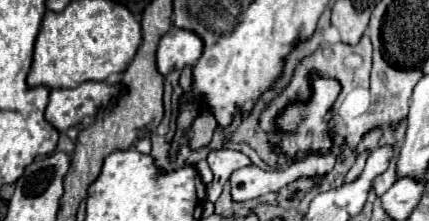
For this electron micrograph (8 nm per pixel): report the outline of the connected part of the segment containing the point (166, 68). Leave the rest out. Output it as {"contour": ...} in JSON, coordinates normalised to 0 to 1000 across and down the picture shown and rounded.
{"contour":[[[399,122],[371,186],[366,303],[380,339],[403,312],[427,312],[431,294],[455,294],[473,240],[473,176],[445,131]]]}

